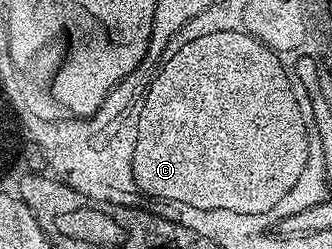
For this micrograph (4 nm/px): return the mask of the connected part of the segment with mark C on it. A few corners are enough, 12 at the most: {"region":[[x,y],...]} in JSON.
{"region":[[246,36],[147,88],[135,172],[202,208],[271,208],[304,110]]}

